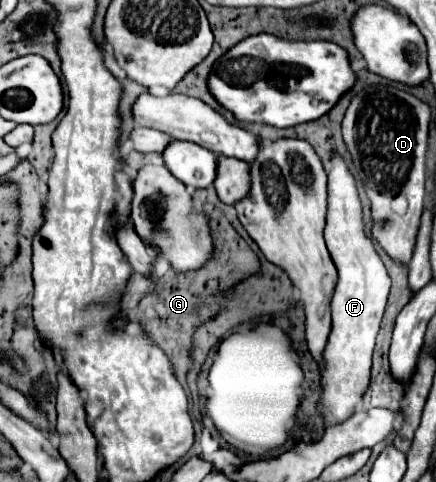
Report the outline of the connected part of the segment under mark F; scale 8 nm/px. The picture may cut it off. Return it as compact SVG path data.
M332 156L332 168L328 172L328 218L324 230L326 246L338 268L338 286L332 300L332 332L324 350L324 368L320 370L322 404L320 412L326 418L326 402L332 406L336 422L344 422L356 412L368 390L374 340L384 314L390 278L374 250L372 240L364 232L362 204L356 192L354 176L340 156Z

